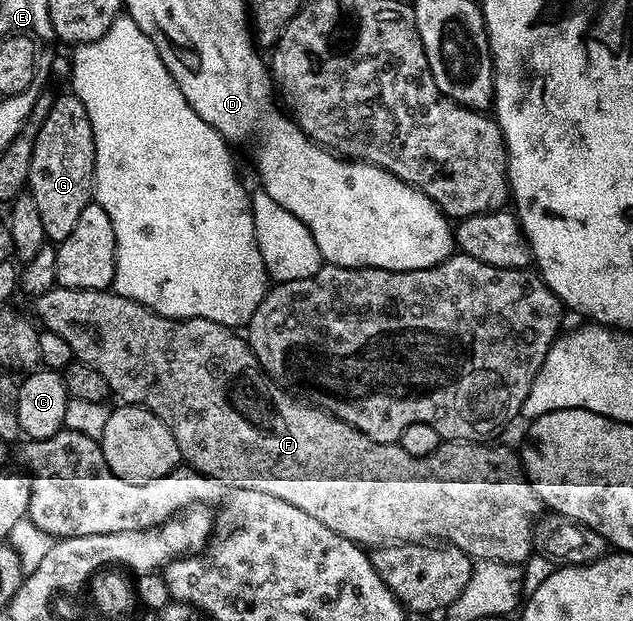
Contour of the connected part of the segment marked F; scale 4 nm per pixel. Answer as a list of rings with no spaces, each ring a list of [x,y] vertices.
[[[54,287],[49,292],[43,292],[40,296],[35,297],[31,301],[32,308],[36,311],[35,319],[39,321],[41,325],[47,331],[53,332],[54,334],[60,335],[63,340],[70,345],[73,357],[79,363],[85,364],[86,366],[94,366],[94,370],[98,370],[98,374],[102,374],[102,378],[106,378],[108,383],[108,391],[113,397],[121,396],[123,403],[128,406],[139,406],[141,408],[149,408],[154,416],[157,416],[162,424],[168,427],[169,432],[174,434],[174,442],[176,443],[176,451],[182,457],[189,469],[195,470],[200,473],[201,476],[209,476],[210,478],[218,478],[224,484],[227,484],[234,488],[245,488],[246,490],[262,490],[262,494],[274,494],[274,498],[282,498],[282,502],[290,502],[290,506],[298,506],[298,510],[306,510],[306,514],[310,514],[318,522],[322,522],[322,526],[328,527],[330,530],[334,530],[334,534],[342,534],[342,538],[350,538],[350,542],[359,544],[368,550],[375,550],[378,548],[386,548],[389,546],[395,546],[397,544],[422,544],[425,542],[443,542],[444,544],[453,544],[458,550],[462,550],[466,555],[471,556],[473,561],[478,560],[493,560],[494,562],[506,562],[507,564],[519,564],[523,565],[525,560],[528,559],[534,552],[532,546],[532,527],[536,524],[538,517],[542,512],[542,505],[540,500],[536,496],[536,491],[532,489],[532,483],[528,481],[528,477],[524,475],[524,466],[519,455],[516,456],[508,448],[491,448],[488,442],[444,442],[441,443],[440,447],[437,448],[434,454],[429,456],[411,456],[406,454],[406,450],[400,448],[399,443],[394,444],[383,444],[382,442],[374,442],[366,434],[362,434],[354,426],[350,426],[346,422],[342,422],[336,416],[331,416],[329,412],[323,412],[320,408],[317,408],[307,402],[301,402],[299,399],[293,397],[291,392],[284,391],[279,384],[274,383],[269,376],[266,374],[266,370],[258,362],[258,358],[252,352],[252,348],[248,344],[247,339],[239,331],[228,328],[224,324],[218,322],[210,322],[206,318],[190,318],[189,320],[173,320],[171,316],[159,316],[154,310],[150,310],[146,306],[142,306],[136,300],[131,300],[125,296],[120,296],[115,290],[105,290],[99,292],[98,290],[78,290],[77,288],[62,288]]]

